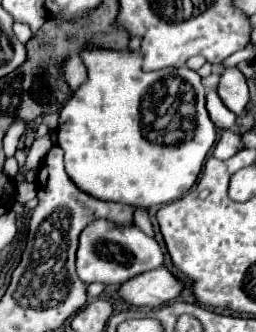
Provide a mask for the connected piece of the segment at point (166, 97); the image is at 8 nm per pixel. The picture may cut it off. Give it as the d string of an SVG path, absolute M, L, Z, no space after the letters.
M82 46L78 54L82 62L86 62L88 78L62 106L56 132L70 180L94 198L130 206L138 204L150 208L182 198L194 186L200 168L216 142L216 128L204 106L200 74L186 66L180 68L180 78L170 78L170 70L142 72L138 70L137 58L125 58L122 50Z

